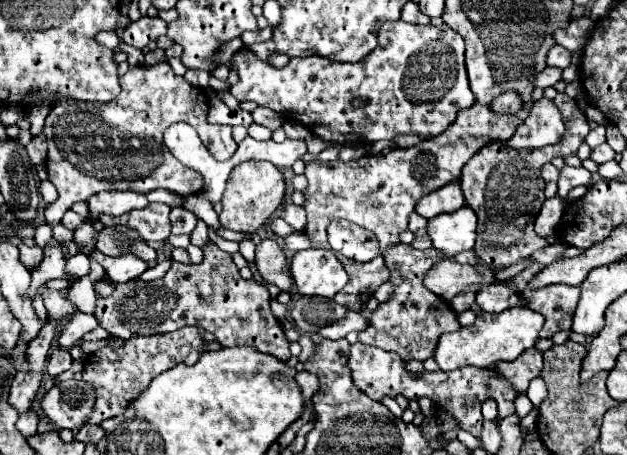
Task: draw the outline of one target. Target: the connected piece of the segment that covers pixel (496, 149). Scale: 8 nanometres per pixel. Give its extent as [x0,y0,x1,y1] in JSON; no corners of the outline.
[461,92,591,268]

